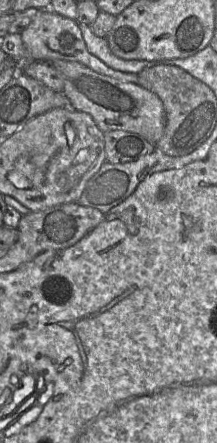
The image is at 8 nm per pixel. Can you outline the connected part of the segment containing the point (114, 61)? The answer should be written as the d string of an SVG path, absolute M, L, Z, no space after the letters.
M79 24L79 28L87 50L112 69L138 74L146 67L159 64L157 61L122 59L112 53L106 37L101 38L96 36L89 25Z

